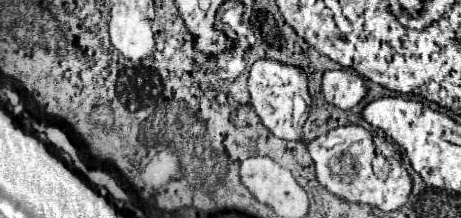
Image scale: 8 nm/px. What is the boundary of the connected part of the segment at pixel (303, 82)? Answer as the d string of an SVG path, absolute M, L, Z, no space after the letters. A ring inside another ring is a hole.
M260 59L250 69L248 89L258 117L276 137L292 139L292 141L302 139L302 125L310 113L312 97L308 93L308 77L300 67L284 65L272 59Z

